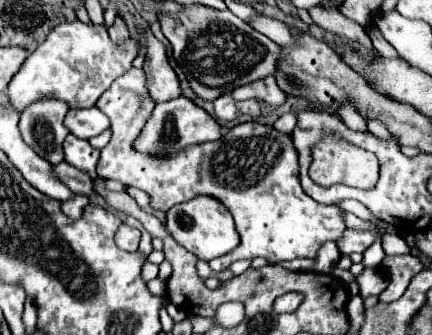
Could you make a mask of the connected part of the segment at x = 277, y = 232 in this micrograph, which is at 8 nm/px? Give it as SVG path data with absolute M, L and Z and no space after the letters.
M131 68L127 70L125 76L117 78L113 84L127 84L125 88L117 88L111 92L109 102L103 108L103 114L111 120L111 142L101 150L101 158L97 164L97 174L107 180L117 180L125 186L135 186L143 192L149 194L149 206L153 210L163 210L167 212L171 206L187 202L195 196L213 196L221 200L227 210L233 214L237 222L237 232L241 236L241 246L231 250L225 256L219 256L209 262L209 266L219 272L227 270L233 262L243 260L243 258L257 258L263 256L271 264L277 264L281 260L295 260L295 258L315 258L317 250L325 242L337 242L339 234L347 228L343 222L343 210L339 206L323 206L315 202L313 198L307 198L303 194L301 184L299 184L299 162L297 162L297 150L287 134L277 132L271 126L259 124L259 122L245 122L229 128L227 134L223 134L215 142L205 142L205 144L195 144L187 146L173 156L153 156L153 154L139 154L133 150L135 138L141 134L147 118L151 116L155 102L147 94L145 86L145 72L143 68Z

